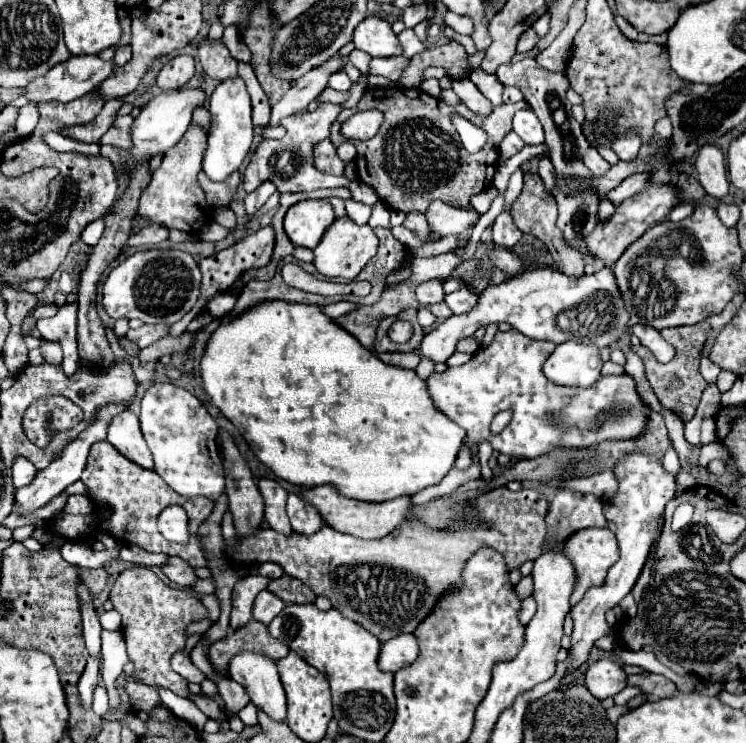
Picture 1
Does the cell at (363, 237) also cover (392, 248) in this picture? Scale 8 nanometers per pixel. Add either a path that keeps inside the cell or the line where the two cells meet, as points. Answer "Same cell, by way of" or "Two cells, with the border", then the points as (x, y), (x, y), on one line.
Two cells, with the border (359, 275), (369, 263), (369, 260), (377, 254), (378, 238), (374, 229)

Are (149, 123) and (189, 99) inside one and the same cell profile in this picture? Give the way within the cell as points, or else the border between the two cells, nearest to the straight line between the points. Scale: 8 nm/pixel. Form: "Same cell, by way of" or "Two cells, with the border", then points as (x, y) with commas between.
Same cell, by way of (169, 114)

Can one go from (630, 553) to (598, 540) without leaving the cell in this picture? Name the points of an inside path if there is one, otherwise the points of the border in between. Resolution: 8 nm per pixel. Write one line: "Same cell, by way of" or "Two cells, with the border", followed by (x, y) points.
Two cells, with the border (572, 607), (583, 599), (586, 591), (591, 586), (603, 585), (608, 569), (615, 562), (619, 561), (620, 550), (615, 533)

